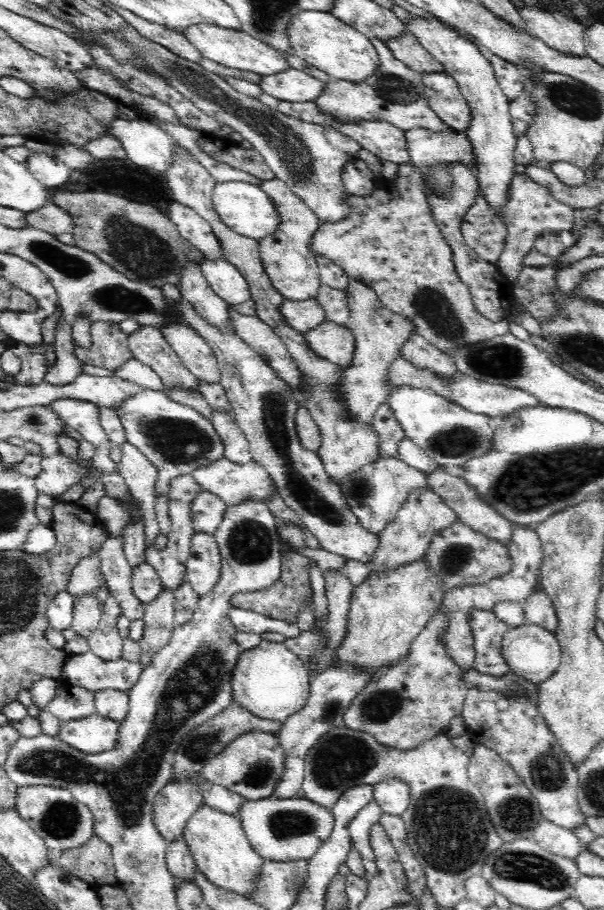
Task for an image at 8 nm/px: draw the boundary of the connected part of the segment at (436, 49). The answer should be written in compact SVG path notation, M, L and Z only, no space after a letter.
M412 9L410 20L405 24L405 30L411 32L418 39L420 45L444 65L446 73L456 79L462 94L466 97L473 118L466 132L472 142L472 147L474 147L474 153L476 153L478 186L492 205L492 209L496 211L496 215L499 216L501 206L508 196L510 181L517 165L515 163L517 138L513 133L508 99L500 88L488 54L479 49L475 42L467 40L460 31L452 29L448 23L431 14L414 9Z

